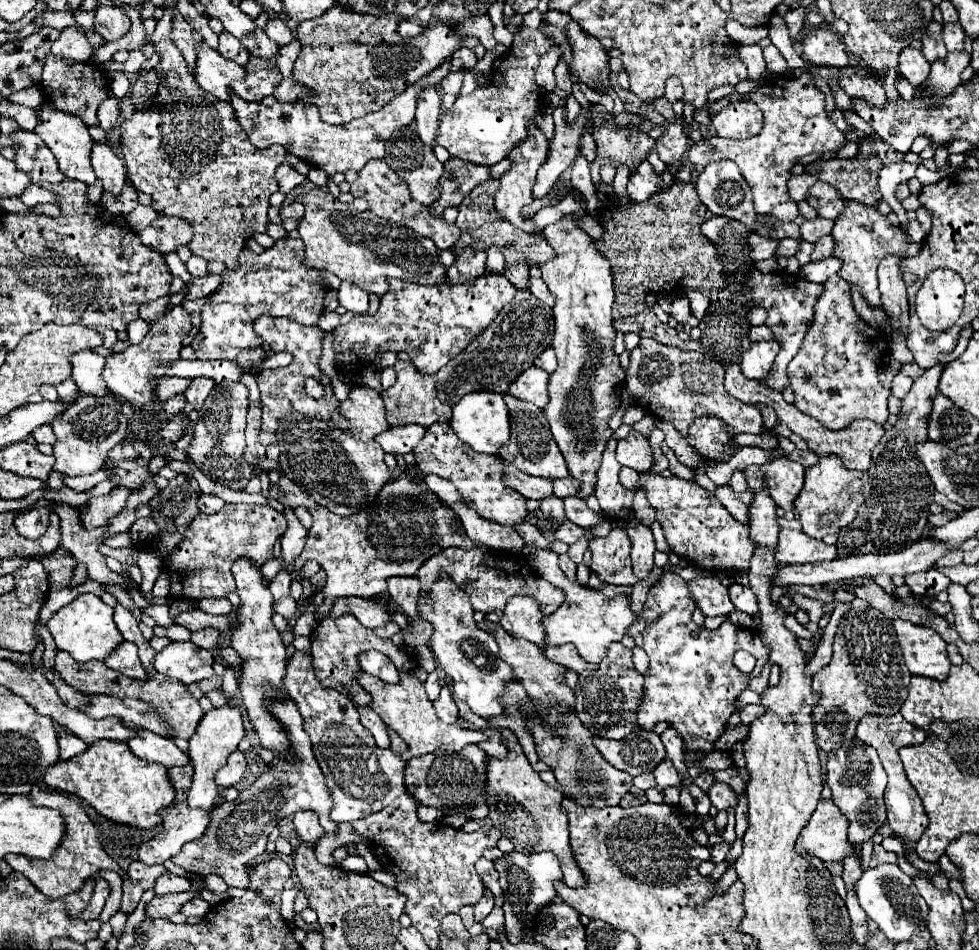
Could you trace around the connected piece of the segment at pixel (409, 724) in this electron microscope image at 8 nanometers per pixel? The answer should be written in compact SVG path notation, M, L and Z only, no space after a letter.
M360 672L356 682L372 696L370 708L382 718L382 722L392 728L406 744L408 750L402 754L404 760L410 760L414 756L424 756L436 750L450 750L458 752L468 744L478 744L486 740L486 734L476 730L462 730L458 724L442 724L434 712L432 702L426 696L424 684L414 676L414 672L402 672L402 678L398 684L386 684L366 672Z

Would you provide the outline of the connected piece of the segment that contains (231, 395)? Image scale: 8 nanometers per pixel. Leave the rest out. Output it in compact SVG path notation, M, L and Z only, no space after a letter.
M234 382L230 386L214 386L214 390L210 392L210 398L206 398L206 402L202 404L202 410L198 410L200 418L194 426L194 438L190 446L186 448L186 456L194 462L194 466L202 474L234 490L244 490L246 482L252 476L260 476L262 472L280 470L278 460L260 458L256 464L248 464L244 460L246 408L248 408L248 388L242 382Z

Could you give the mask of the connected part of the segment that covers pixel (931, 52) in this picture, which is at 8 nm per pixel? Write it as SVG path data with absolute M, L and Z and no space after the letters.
M930 22L928 28L926 28L926 34L922 36L922 44L924 44L922 54L928 62L944 58L948 54L948 50L946 50L944 40L942 40L942 24Z

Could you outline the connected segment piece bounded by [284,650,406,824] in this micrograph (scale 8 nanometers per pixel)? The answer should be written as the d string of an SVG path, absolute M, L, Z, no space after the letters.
M296 650L290 656L284 674L284 688L294 698L304 720L304 730L312 738L314 756L324 772L326 786L334 802L330 812L332 822L338 824L366 818L372 812L384 810L392 800L406 792L406 762L392 750L380 750L376 746L372 734L360 724L360 714L350 698L318 684L308 652Z

